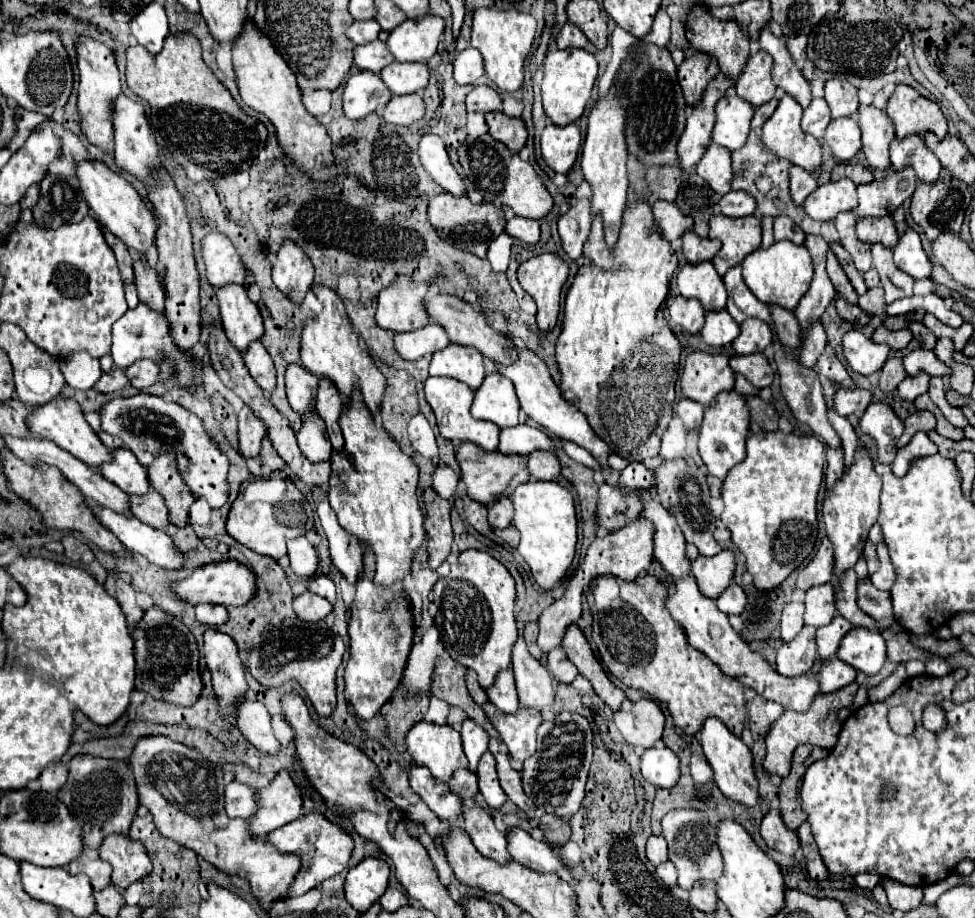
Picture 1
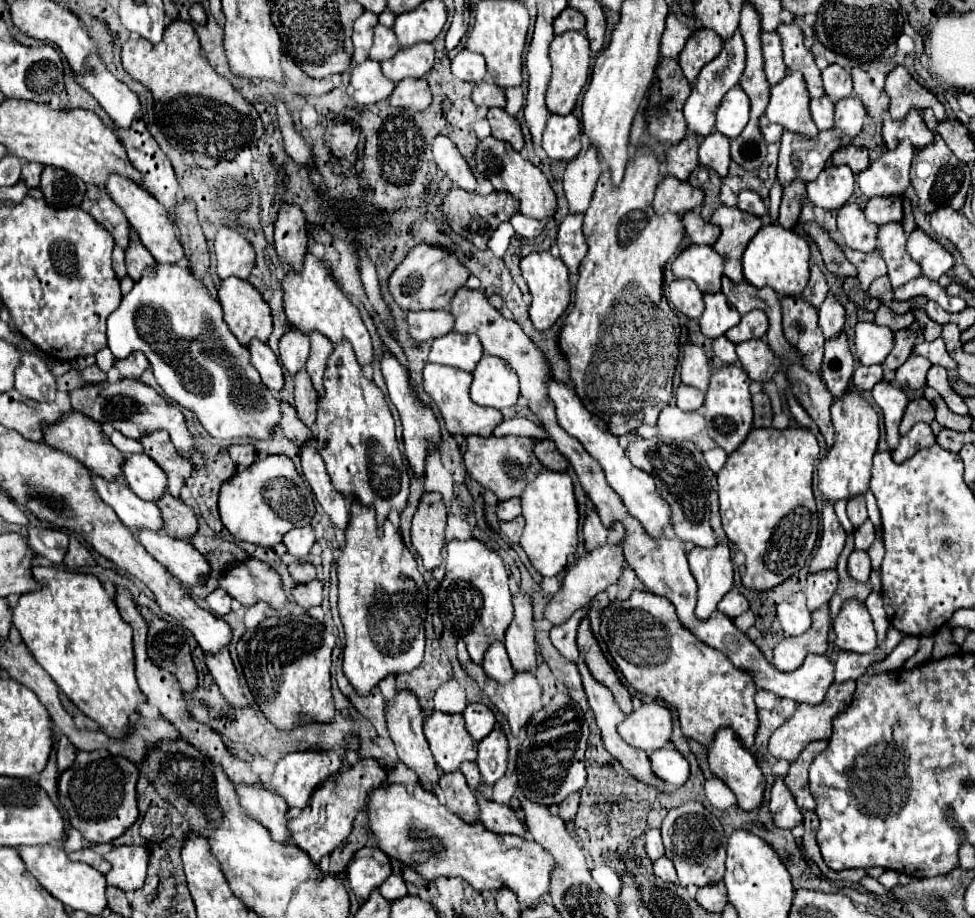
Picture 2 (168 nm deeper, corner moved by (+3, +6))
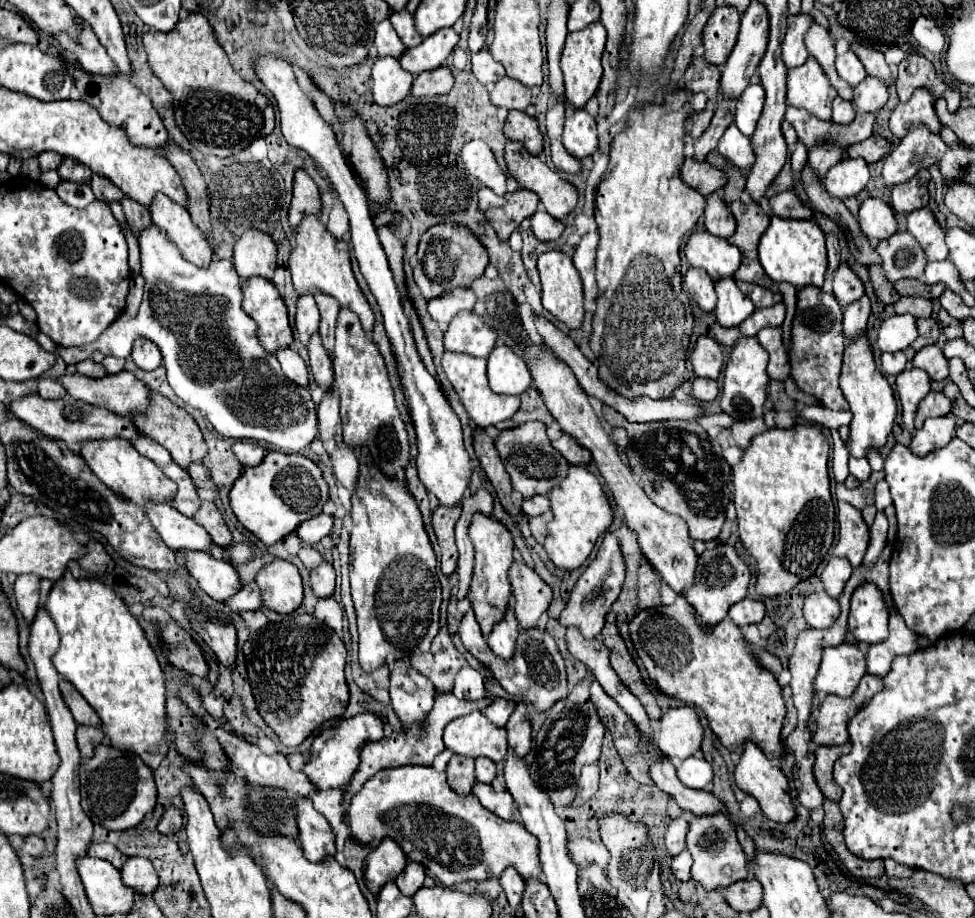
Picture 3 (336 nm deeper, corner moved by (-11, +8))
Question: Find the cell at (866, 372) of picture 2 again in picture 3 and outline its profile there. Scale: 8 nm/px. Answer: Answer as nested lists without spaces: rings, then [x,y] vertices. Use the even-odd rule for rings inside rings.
[[[882,353],[880,357],[880,371],[886,377],[894,377],[906,369],[904,353]]]

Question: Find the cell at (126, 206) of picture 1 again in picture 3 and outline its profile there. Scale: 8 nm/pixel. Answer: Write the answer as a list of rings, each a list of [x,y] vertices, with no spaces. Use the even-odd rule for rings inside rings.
[[[156,195],[148,207],[152,215],[152,223],[160,227],[160,231],[166,233],[166,237],[176,243],[182,257],[198,267],[208,267],[212,261],[212,245],[204,235],[200,235],[200,229],[194,227],[188,211],[170,201],[166,195]]]

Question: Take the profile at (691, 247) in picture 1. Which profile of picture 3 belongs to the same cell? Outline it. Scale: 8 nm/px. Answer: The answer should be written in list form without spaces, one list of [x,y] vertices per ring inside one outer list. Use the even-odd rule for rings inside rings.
[[[712,193],[706,197],[704,225],[706,225],[708,233],[722,237],[722,239],[728,239],[736,231],[736,223],[732,219],[732,213],[730,213],[728,205],[720,199],[718,193]]]

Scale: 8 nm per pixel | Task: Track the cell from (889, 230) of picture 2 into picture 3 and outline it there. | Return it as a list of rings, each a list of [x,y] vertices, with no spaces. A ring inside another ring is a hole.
[[[920,209],[908,215],[906,231],[920,243],[926,261],[944,261],[948,257],[948,247],[944,243],[944,229],[938,227],[934,215],[928,209]]]

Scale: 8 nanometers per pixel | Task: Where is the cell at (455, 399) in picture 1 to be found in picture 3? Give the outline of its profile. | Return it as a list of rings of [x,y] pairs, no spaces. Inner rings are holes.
[[[444,353],[442,357],[442,369],[448,375],[448,381],[452,383],[454,391],[458,393],[464,409],[468,411],[470,419],[474,421],[476,427],[490,427],[490,425],[498,425],[500,421],[510,419],[518,407],[520,407],[520,397],[512,397],[512,395],[496,395],[494,391],[490,391],[488,387],[488,379],[486,379],[486,359],[476,359],[476,357],[468,357],[468,355],[456,355],[456,353]]]

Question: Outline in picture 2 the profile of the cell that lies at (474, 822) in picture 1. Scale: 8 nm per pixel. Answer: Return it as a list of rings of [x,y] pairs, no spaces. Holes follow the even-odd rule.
[[[460,771],[454,773],[442,773],[438,781],[438,789],[444,805],[448,811],[460,815],[464,821],[474,823],[478,821],[478,805],[476,805],[476,795],[468,789],[466,779],[462,777]]]

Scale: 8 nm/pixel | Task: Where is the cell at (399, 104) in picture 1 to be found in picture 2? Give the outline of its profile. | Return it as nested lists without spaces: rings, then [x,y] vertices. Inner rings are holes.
[[[404,79],[396,85],[394,93],[388,99],[394,107],[406,107],[414,111],[424,111],[432,103],[432,91],[428,85],[428,79]]]

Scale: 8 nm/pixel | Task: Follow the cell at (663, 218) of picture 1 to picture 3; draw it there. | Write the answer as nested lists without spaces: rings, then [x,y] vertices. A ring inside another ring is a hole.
[[[686,159],[686,161],[684,161],[682,171],[680,171],[680,177],[682,177],[682,181],[684,181],[688,187],[696,189],[696,191],[702,193],[704,197],[708,197],[710,193],[722,189],[724,183],[726,183],[724,171],[714,169],[714,167],[710,167],[708,163],[696,163],[694,159]]]

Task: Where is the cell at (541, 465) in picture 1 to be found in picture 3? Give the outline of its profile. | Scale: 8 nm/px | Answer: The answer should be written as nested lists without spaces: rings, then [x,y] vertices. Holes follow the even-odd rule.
[[[562,435],[560,439],[556,439],[556,441],[552,441],[552,447],[556,449],[556,451],[560,451],[560,455],[570,463],[570,465],[586,465],[586,463],[590,463],[590,451],[588,449],[584,449],[582,445],[578,445],[578,441],[576,439],[572,439],[570,435]]]

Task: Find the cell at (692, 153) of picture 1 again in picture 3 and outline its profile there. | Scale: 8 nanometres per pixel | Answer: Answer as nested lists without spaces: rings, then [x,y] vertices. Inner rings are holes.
[[[752,1],[752,7],[748,7],[748,13],[742,15],[736,47],[732,49],[724,67],[720,67],[720,95],[722,95],[722,99],[736,99],[746,89],[746,85],[750,83],[750,77],[758,69],[760,59],[764,57],[764,51],[766,51],[764,43],[768,43],[766,39],[768,39],[768,15],[764,15],[764,7],[760,7],[760,3]]]

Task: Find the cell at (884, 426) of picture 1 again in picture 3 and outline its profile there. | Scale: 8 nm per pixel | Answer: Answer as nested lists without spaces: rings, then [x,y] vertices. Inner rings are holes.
[[[904,369],[900,375],[896,375],[894,383],[896,395],[902,403],[902,421],[904,427],[914,433],[914,415],[918,409],[918,403],[930,393],[930,377],[926,371],[920,369]]]

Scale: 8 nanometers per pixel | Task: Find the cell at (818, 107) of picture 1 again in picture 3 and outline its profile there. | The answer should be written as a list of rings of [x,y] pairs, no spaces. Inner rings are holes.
[[[836,97],[832,101],[832,121],[834,123],[850,123],[854,119],[854,115],[856,115],[856,111],[850,101],[844,101],[840,97]]]

